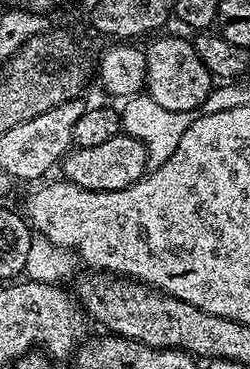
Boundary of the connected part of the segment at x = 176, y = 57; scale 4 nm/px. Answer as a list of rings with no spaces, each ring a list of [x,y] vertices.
[[[164,35],[146,47],[144,61],[146,63],[144,78],[146,93],[154,101],[158,101],[162,109],[196,113],[203,108],[206,97],[212,92],[214,80],[206,69],[206,65],[202,65],[198,57],[195,42],[188,40],[187,43],[176,35]]]

